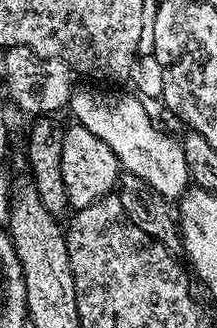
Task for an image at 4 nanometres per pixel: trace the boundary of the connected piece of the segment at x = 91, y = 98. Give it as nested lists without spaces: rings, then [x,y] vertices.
[[[78,87],[70,94],[68,113],[74,116],[73,120],[92,131],[96,139],[108,143],[125,172],[144,179],[144,183],[148,183],[148,187],[152,187],[152,191],[156,191],[167,202],[177,202],[191,184],[181,140],[177,136],[169,137],[164,130],[154,126],[146,110],[147,102],[137,93],[121,93],[118,87],[90,88],[94,89]]]

